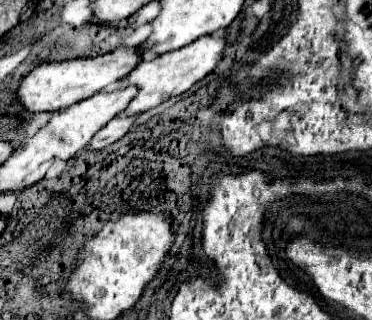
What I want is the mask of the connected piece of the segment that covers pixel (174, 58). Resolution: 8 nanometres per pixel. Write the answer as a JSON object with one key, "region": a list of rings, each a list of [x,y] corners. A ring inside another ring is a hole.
{"region":[[[216,32],[212,36],[204,36],[198,38],[196,42],[180,48],[180,50],[172,50],[168,54],[160,54],[160,58],[154,60],[142,60],[128,76],[122,78],[122,88],[126,86],[136,86],[138,94],[130,100],[130,104],[126,106],[126,110],[122,112],[124,116],[134,116],[134,114],[142,114],[174,96],[184,94],[192,84],[196,84],[198,80],[202,80],[206,74],[210,74],[214,70],[214,66],[222,60],[222,52],[226,48],[226,40],[222,32]]]}

